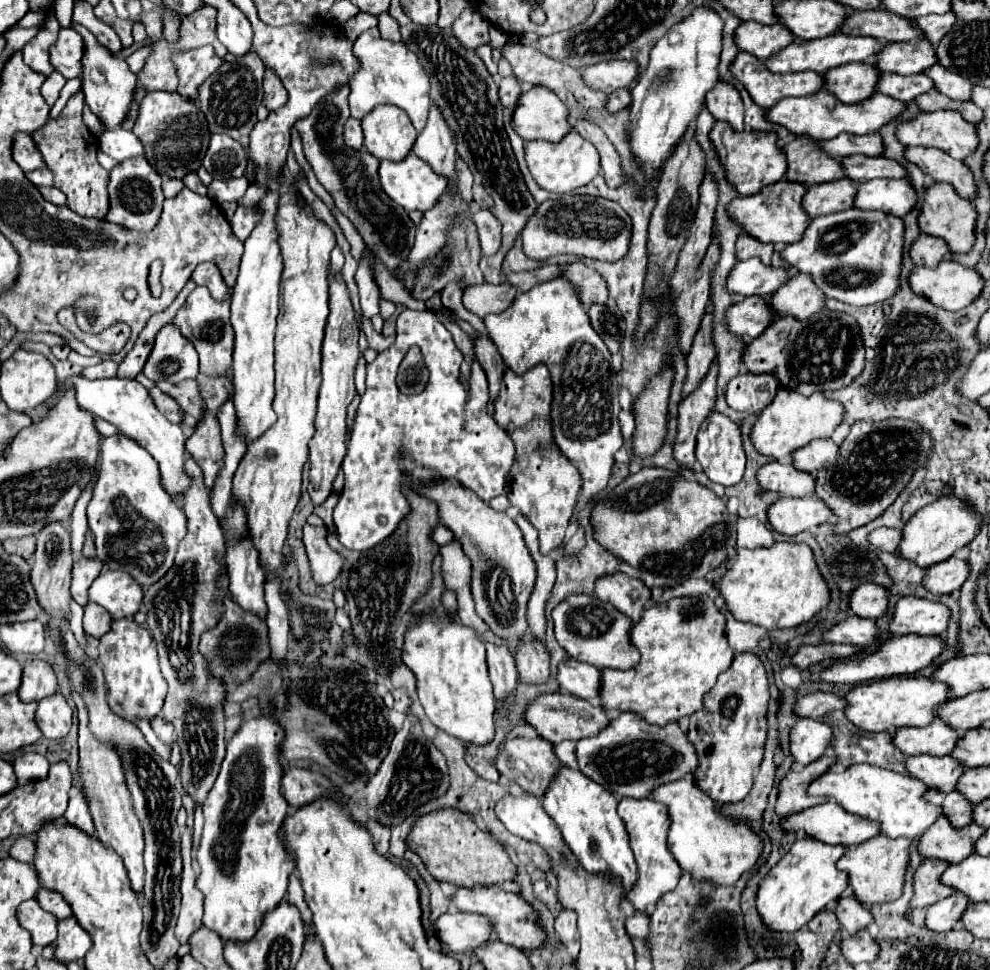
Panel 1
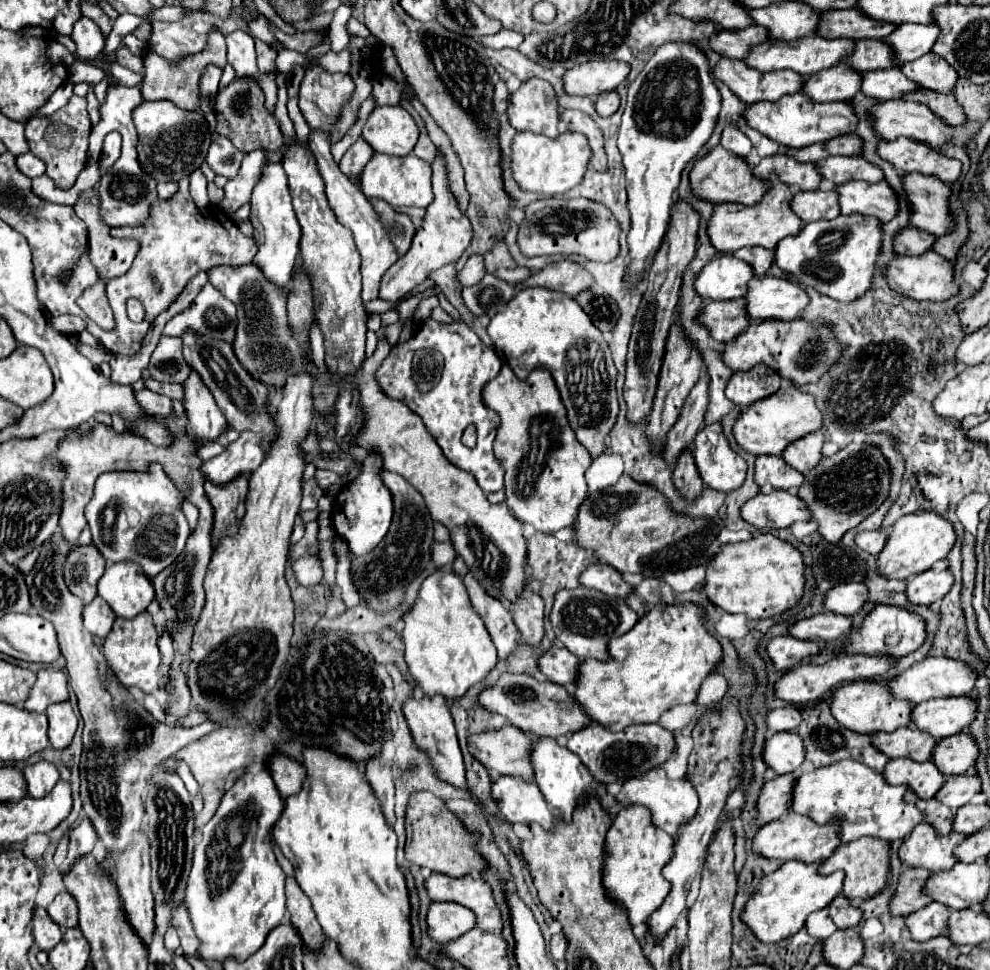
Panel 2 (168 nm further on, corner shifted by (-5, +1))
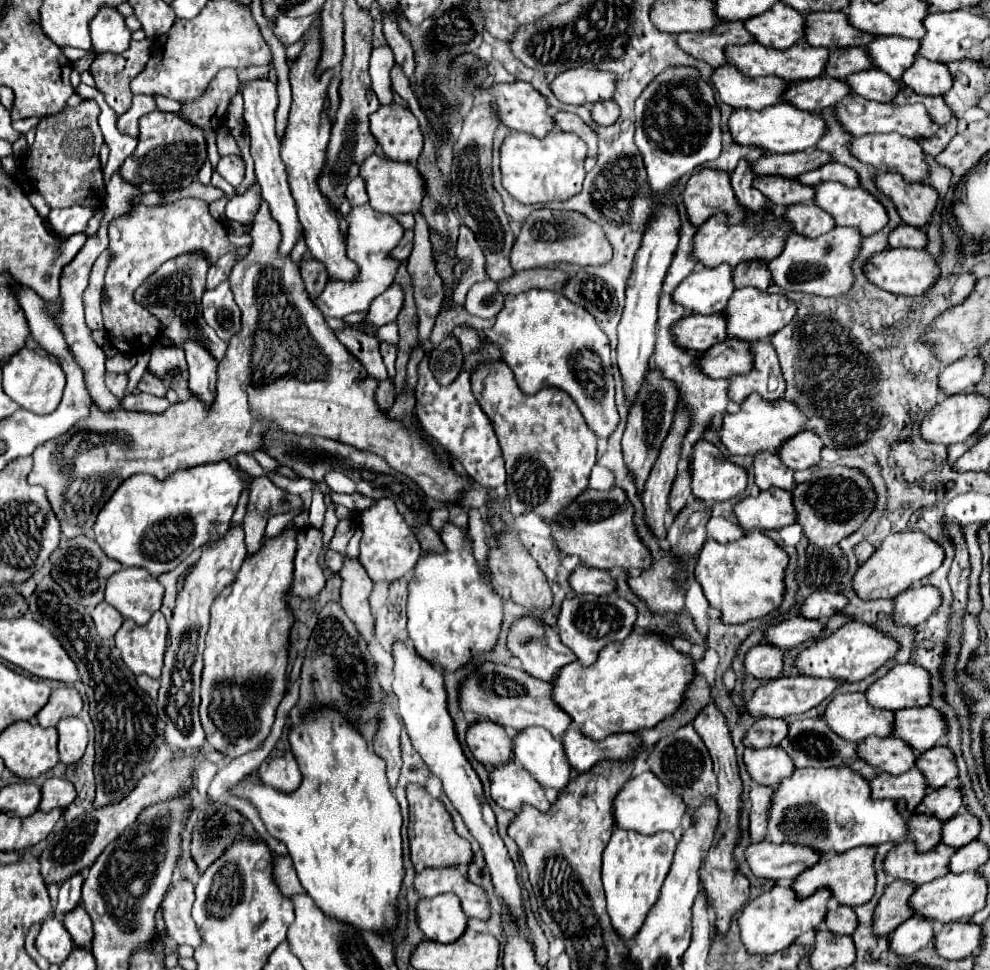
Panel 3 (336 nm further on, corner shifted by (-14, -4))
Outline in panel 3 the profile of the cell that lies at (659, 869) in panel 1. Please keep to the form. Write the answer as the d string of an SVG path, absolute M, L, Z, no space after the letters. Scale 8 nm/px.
M617 828L613 832L603 856L603 886L611 924L619 932L619 936L623 936L623 940L631 940L639 932L647 918L647 912L659 900L675 846L677 840L669 832L659 832L653 836L623 828Z

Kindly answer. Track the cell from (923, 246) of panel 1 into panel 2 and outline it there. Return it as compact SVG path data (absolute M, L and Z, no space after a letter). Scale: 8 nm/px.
M908 225L894 235L892 245L894 245L894 251L900 255L922 255L932 249L934 241L936 241L934 235L926 231L918 231L916 227Z

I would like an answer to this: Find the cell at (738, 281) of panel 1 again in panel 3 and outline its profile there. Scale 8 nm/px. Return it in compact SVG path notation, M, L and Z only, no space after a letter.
M719 264L715 268L701 266L677 286L673 300L689 312L721 314L725 312L733 292L733 268L729 264Z

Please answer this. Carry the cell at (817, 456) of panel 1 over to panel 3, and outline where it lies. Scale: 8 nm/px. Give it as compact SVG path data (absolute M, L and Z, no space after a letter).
M807 430L795 436L795 440L789 440L779 450L779 456L791 470L809 470L819 464L821 450L823 450L823 440L815 432Z

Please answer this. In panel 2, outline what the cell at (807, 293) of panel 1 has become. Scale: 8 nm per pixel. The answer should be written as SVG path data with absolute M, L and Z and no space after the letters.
M764 275L758 279L750 279L750 291L746 291L744 301L746 313L752 321L794 321L808 305L808 295L798 283Z

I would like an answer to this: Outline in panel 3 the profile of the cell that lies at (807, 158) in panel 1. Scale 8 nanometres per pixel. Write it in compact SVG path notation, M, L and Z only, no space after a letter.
M757 176L755 188L761 190L773 206L789 206L789 204L811 204L815 198L815 188L801 184L795 178L785 176Z

